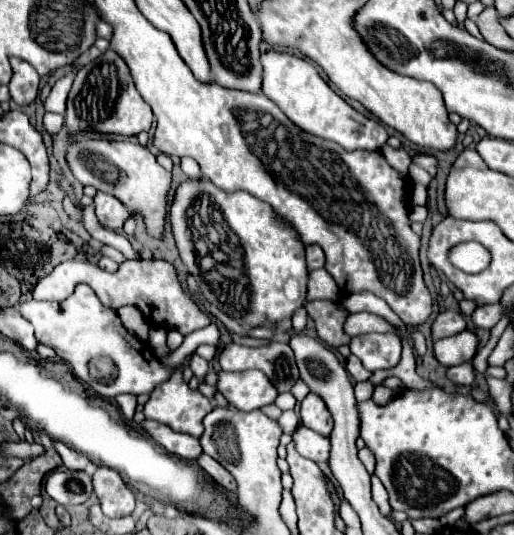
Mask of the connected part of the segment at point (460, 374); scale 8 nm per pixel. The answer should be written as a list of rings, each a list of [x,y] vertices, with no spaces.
[[[462,363],[462,365],[450,367],[446,375],[448,375],[448,379],[452,379],[456,385],[470,385],[472,379],[474,379],[474,369],[472,369],[472,363]]]

